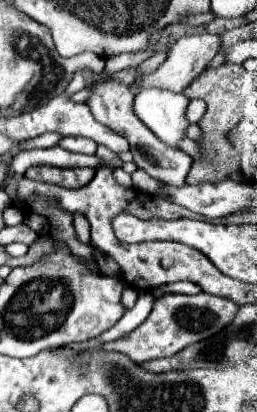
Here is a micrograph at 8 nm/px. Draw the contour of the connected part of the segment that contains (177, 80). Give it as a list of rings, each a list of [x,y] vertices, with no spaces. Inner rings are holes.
[[[188,34],[176,40],[168,50],[164,64],[144,78],[140,88],[156,86],[172,92],[182,92],[218,54],[222,46],[220,34]]]

